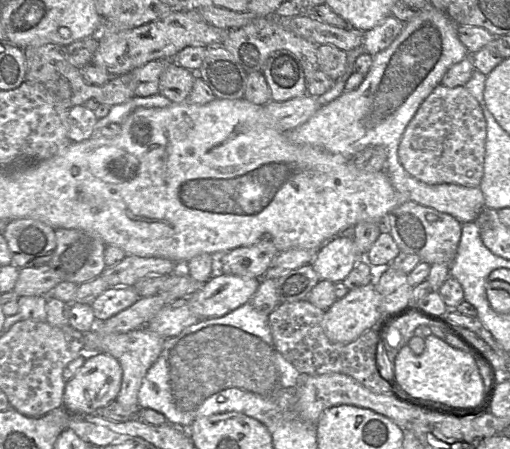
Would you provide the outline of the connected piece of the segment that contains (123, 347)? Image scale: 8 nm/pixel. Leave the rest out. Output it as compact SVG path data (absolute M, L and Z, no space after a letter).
M141 327L126 333L108 334L99 340L98 352L113 356L121 365L122 383L116 400L125 408L139 408L139 389L147 371L160 356L165 339L169 338L163 338L148 328Z

